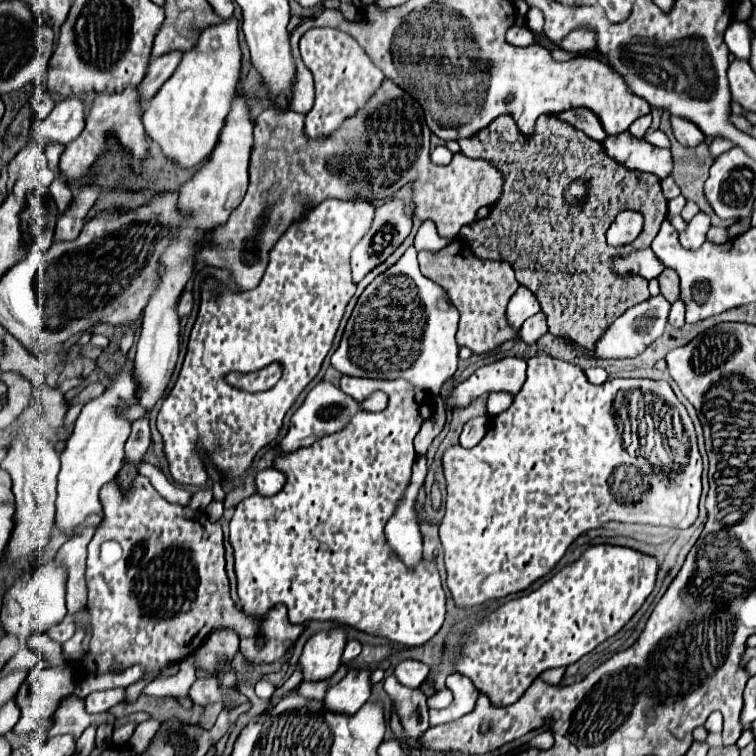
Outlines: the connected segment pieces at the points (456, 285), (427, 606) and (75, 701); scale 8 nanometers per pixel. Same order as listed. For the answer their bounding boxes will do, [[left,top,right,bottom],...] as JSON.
[[419,238,519,354],[229,376,445,646],[51,696,115,740]]

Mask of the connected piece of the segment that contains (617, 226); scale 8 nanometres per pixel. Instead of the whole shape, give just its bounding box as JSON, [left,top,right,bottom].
[607,210,643,246]

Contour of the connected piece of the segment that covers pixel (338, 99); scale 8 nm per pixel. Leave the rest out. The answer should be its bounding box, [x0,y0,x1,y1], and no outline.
[299,28,385,140]

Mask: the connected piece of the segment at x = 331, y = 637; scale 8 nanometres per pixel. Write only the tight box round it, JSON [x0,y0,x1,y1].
[299,632,345,682]

